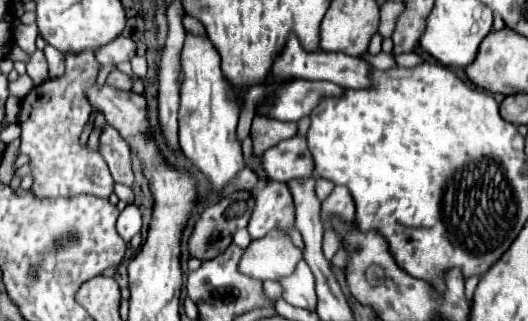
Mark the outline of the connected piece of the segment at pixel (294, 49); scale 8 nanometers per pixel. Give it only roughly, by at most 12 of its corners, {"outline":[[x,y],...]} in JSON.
{"outline":[[289,37],[271,73],[371,87],[371,63],[343,53],[309,53]]}

